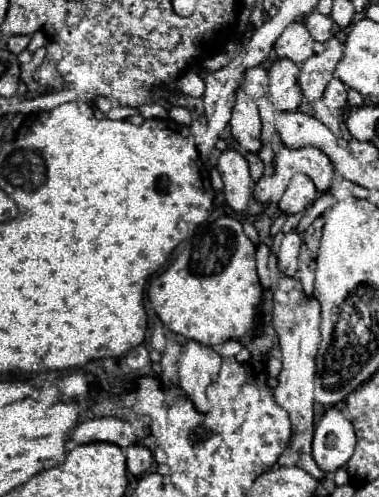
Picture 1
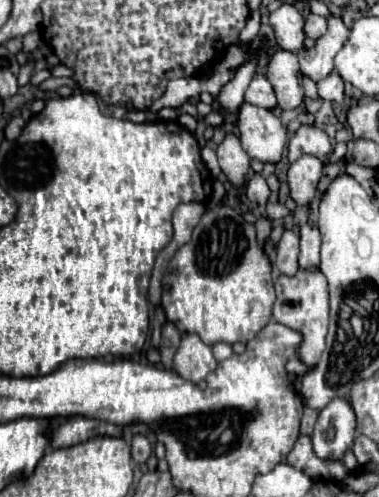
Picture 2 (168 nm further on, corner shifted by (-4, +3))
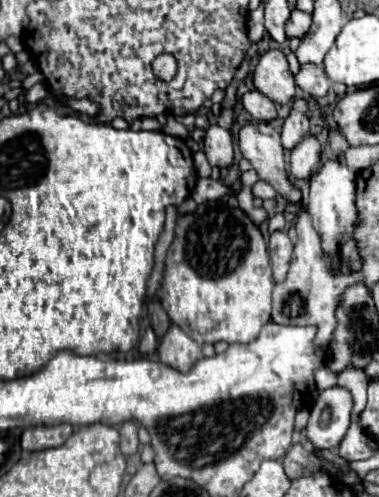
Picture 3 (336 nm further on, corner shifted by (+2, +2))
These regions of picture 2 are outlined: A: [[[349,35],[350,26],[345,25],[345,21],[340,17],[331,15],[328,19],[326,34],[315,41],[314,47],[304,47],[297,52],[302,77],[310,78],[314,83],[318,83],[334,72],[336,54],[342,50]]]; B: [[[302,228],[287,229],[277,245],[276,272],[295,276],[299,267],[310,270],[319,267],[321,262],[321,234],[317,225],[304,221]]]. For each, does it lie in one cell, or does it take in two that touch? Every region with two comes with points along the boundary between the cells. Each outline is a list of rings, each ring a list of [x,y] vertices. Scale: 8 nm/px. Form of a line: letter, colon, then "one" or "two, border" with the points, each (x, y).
A: one
B: two, border (297, 229), (299, 235), (299, 266)

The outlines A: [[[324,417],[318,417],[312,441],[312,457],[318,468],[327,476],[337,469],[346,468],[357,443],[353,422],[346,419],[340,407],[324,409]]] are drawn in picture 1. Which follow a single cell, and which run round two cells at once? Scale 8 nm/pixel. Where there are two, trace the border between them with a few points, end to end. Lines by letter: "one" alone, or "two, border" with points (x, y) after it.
A: one

